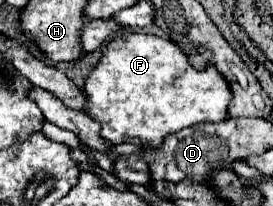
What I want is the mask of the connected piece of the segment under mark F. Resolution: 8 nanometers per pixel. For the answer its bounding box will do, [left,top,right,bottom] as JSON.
[84,32,232,148]

